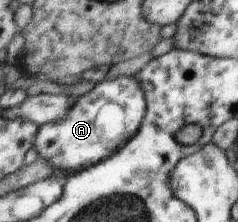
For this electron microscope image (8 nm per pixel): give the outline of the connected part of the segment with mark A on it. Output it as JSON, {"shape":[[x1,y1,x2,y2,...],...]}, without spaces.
{"shape":[[118,76,100,82,98,80,89,93,76,98,76,102,62,120,40,126,35,148,38,156,52,162,54,169,82,173,129,141,141,127,144,117,145,91,142,90,138,78]]}

